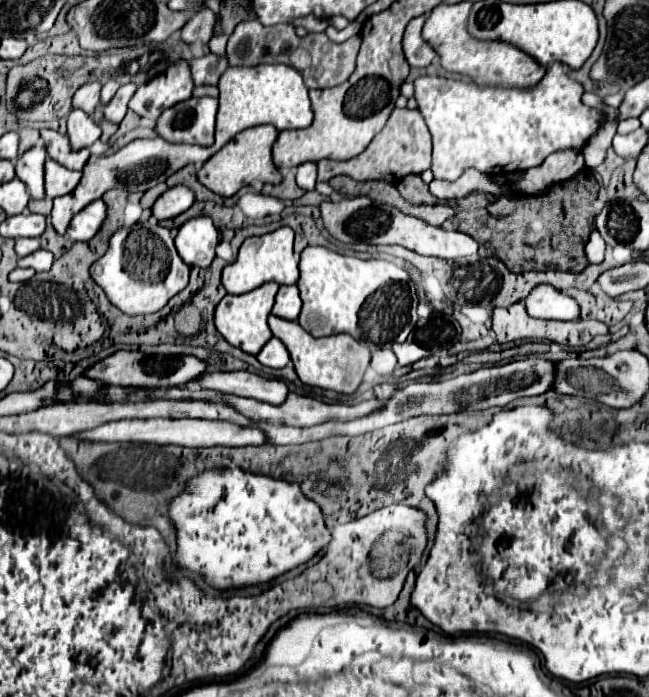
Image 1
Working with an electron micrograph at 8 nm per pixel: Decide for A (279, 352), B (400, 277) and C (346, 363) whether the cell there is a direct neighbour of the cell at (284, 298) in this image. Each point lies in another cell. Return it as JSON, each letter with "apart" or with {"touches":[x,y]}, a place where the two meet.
{"A":"apart","B":{"touches":[300,299]},"C":{"touches":[283,318]}}

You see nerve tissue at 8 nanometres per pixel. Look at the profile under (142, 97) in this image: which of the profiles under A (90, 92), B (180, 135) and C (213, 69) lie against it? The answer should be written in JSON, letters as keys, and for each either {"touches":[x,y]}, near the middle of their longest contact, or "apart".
{"A":"apart","B":{"touches":[171,106]},"C":{"touches":[190,74]}}

